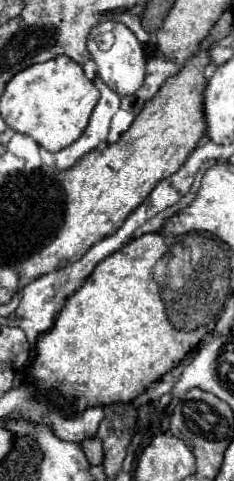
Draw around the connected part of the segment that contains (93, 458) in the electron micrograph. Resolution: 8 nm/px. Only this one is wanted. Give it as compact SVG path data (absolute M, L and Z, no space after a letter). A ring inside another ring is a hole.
M92 438L92 440L86 440L82 444L84 452L86 452L86 458L90 464L102 464L102 444L98 438Z

